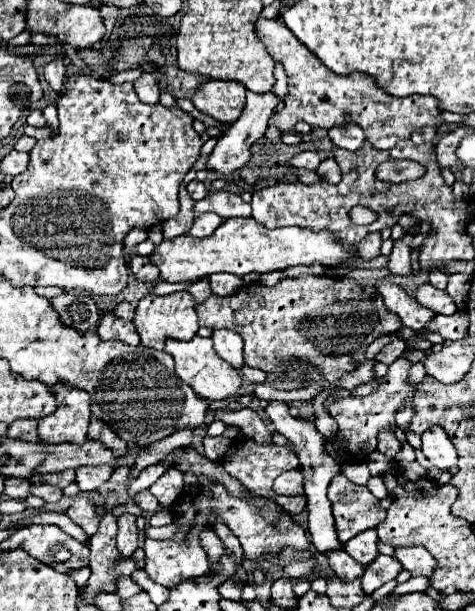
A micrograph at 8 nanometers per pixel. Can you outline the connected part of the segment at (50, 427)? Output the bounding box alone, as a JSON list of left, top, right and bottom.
[39,381,91,443]

